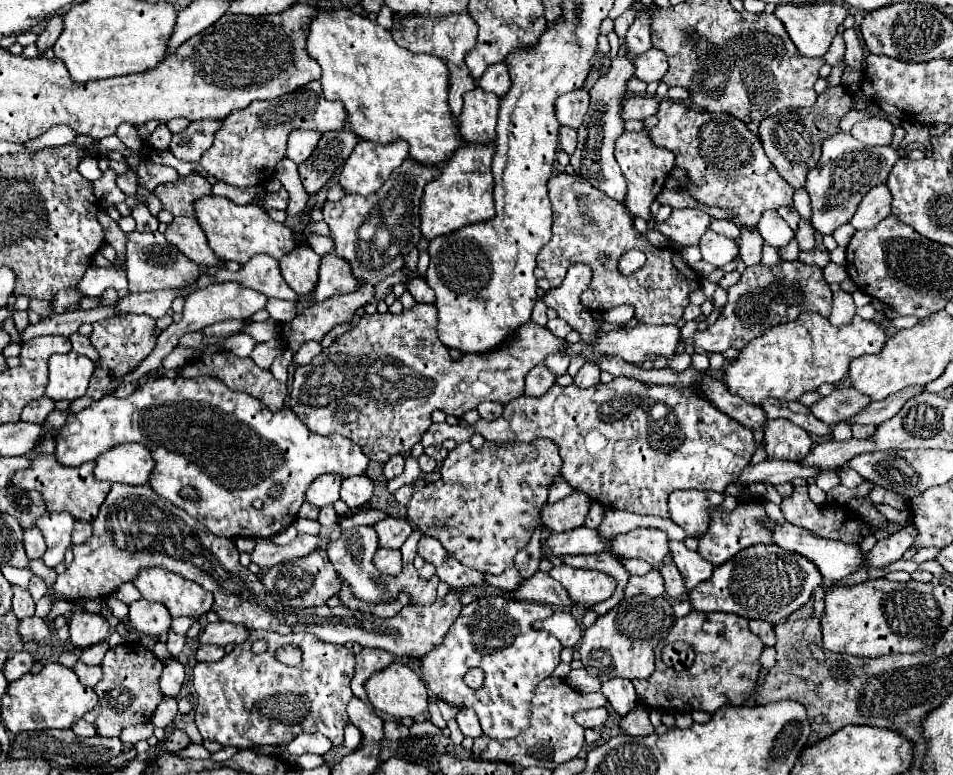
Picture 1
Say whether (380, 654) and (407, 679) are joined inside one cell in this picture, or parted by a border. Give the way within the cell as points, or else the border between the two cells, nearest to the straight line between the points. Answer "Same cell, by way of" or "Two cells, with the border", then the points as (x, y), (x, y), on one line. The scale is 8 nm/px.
Two cells, with the border (373, 708), (368, 699), (368, 694), (365, 692), (365, 682), (374, 673), (385, 669), (393, 661)

